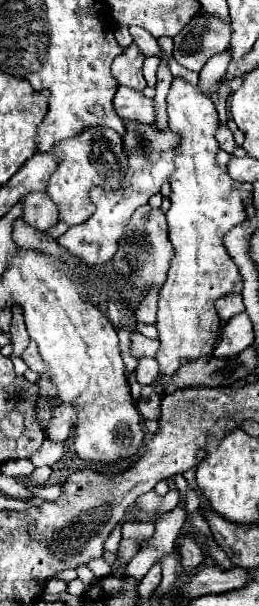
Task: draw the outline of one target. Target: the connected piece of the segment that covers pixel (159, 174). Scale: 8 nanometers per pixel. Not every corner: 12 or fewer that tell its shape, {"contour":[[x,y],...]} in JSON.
{"contour":[[124,121],[120,189],[94,187],[96,213],[62,237],[74,257],[114,257],[132,213],[174,173],[180,135]]}

